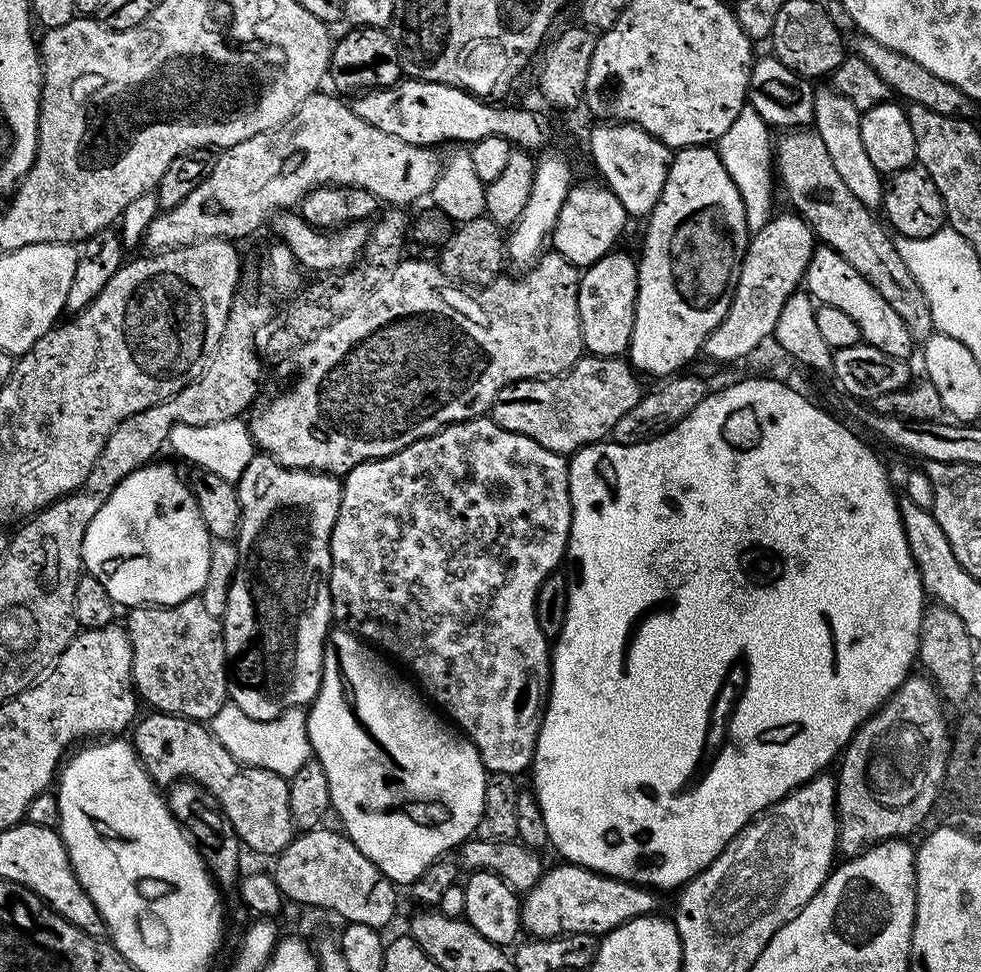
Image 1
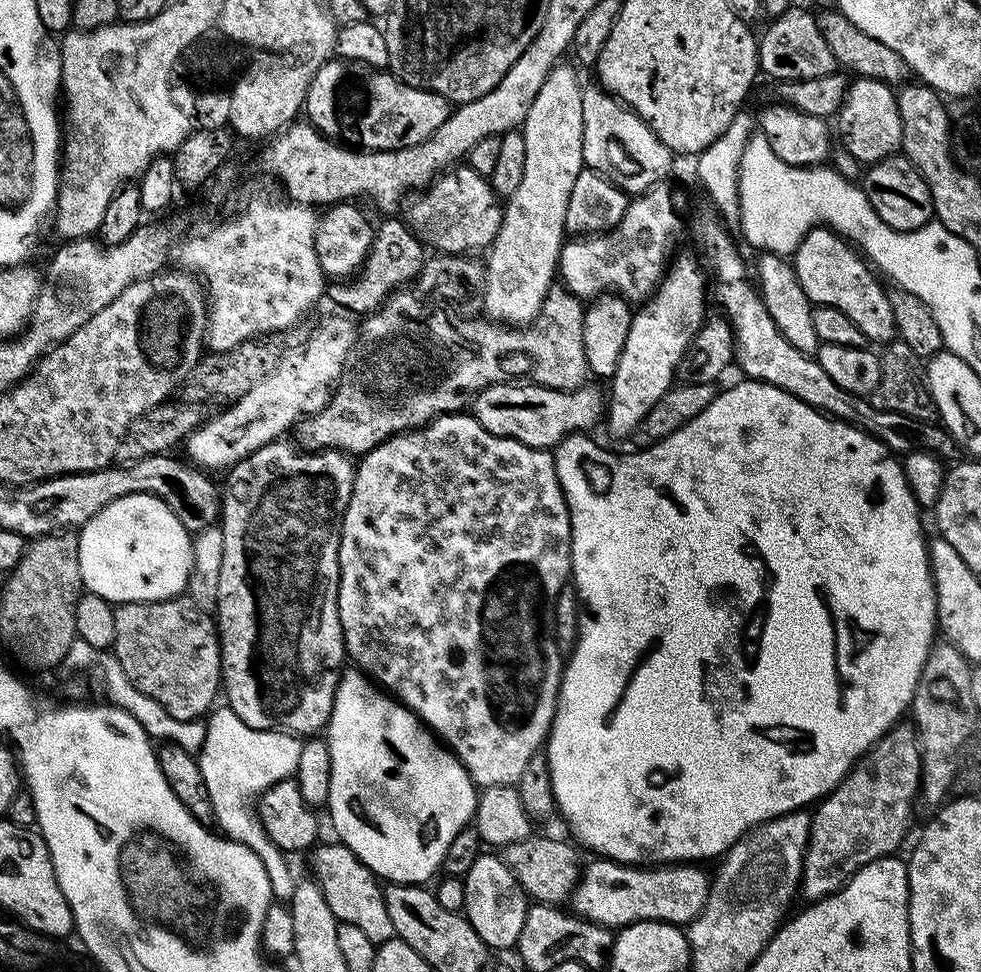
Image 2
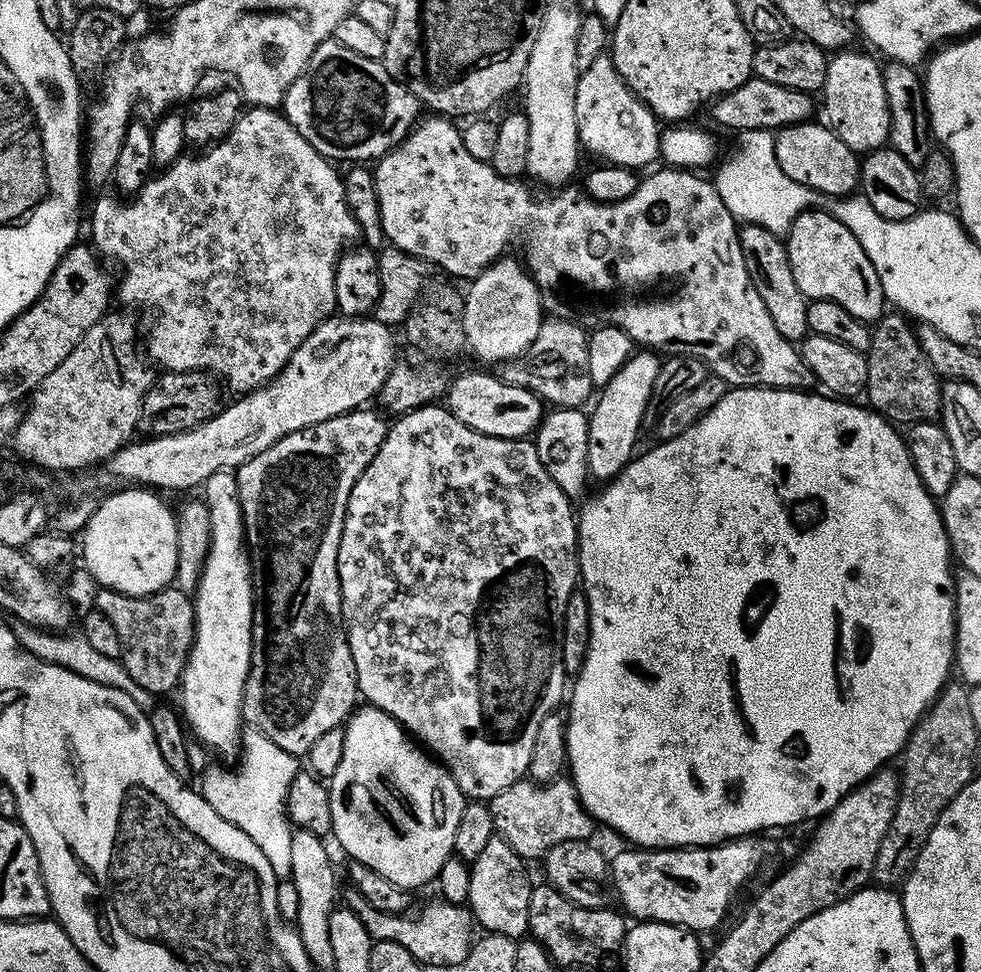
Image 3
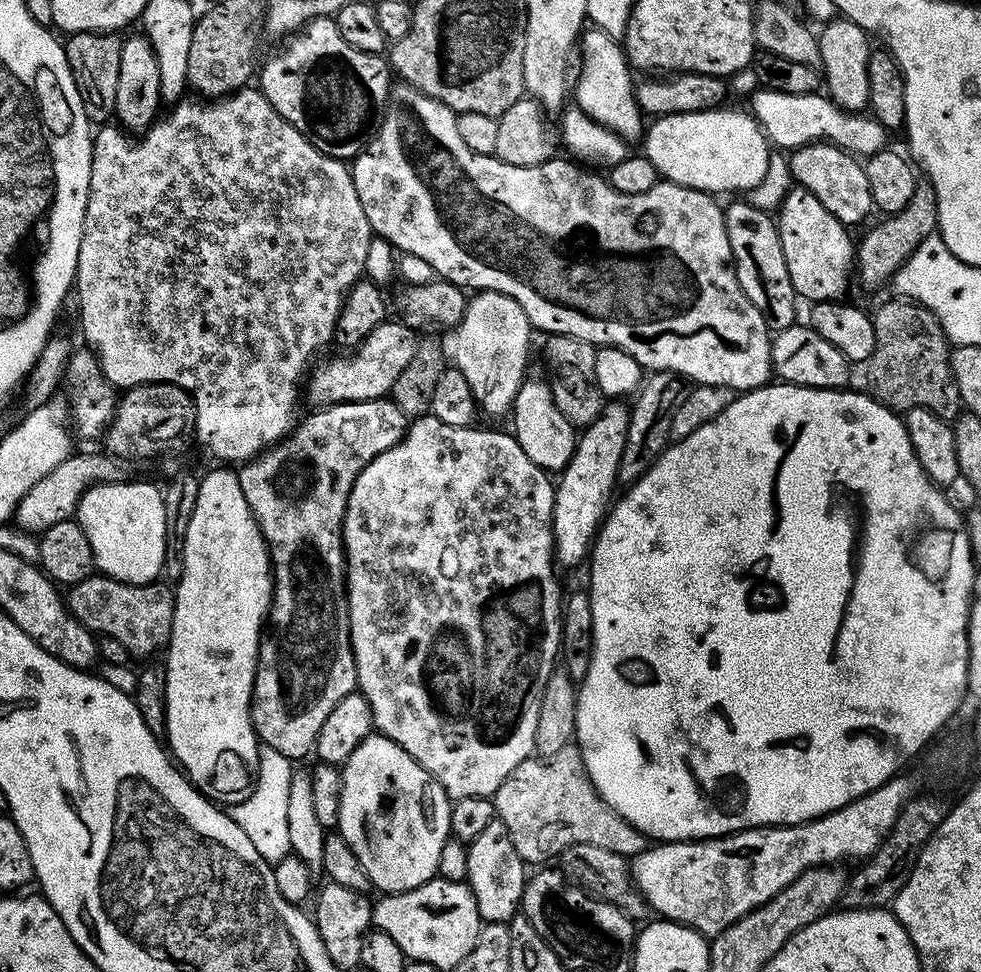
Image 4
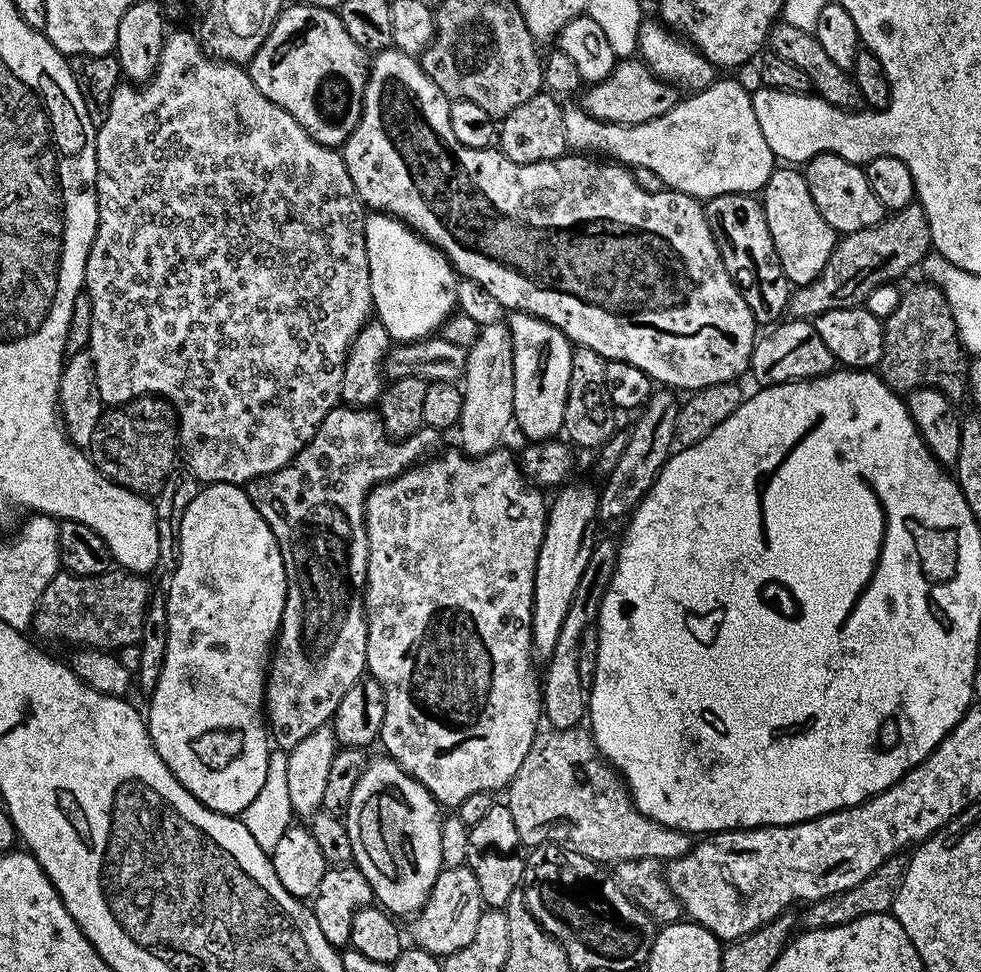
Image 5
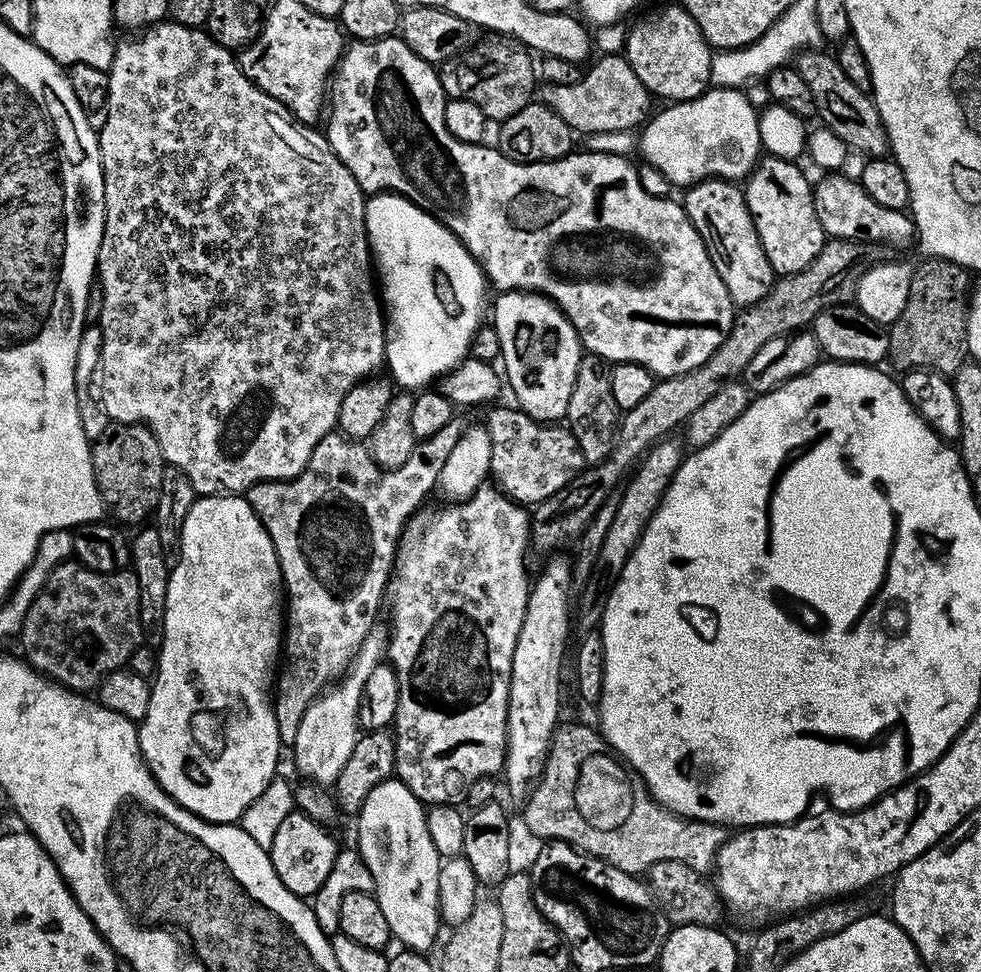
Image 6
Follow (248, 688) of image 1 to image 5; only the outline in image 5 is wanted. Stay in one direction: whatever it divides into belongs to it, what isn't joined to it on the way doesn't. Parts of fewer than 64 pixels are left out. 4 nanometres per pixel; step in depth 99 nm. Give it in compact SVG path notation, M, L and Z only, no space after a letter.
M337 406L328 411L326 418L322 418L314 438L310 438L307 446L289 464L274 470L270 474L259 476L256 480L250 480L246 485L248 497L251 498L258 514L262 514L266 526L270 526L274 538L282 550L282 562L286 566L286 578L288 579L286 606L282 614L280 630L276 633L274 655L271 657L270 667L266 673L266 687L264 689L266 724L270 729L271 739L277 749L290 750L294 746L298 746L298 742L302 742L302 738L310 738L310 734L314 734L314 730L325 727L338 710L338 702L342 702L342 694L346 694L346 690L350 690L350 686L354 686L354 682L358 682L365 675L368 666L366 662L368 619L364 616L364 583L366 582L366 570L368 569L368 539L364 529L364 503L368 501L368 493L377 484L382 484L386 480L393 480L398 474L402 474L408 468L411 468L417 458L425 455L425 453L423 454L424 440L422 437L423 435L420 434L408 436L405 440L397 443L389 437L388 431L384 429L379 411L372 408Z

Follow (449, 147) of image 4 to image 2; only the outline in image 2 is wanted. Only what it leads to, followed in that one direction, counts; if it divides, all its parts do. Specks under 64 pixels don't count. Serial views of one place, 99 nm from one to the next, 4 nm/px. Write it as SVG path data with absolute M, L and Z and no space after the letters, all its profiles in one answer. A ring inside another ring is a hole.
M456 166L445 171L412 199L407 201L406 223L418 239L437 253L476 254L479 248L487 249L491 245L500 229L502 208L498 197L491 183L473 168ZM658 183L639 193L629 203L622 222L609 232L569 239L560 250L558 265L563 287L584 302L605 294L619 294L629 302L647 301L656 285L664 279L673 255L672 247L684 232L684 220L680 215L688 200L682 189L668 183ZM719 219L716 220L702 221L696 228L696 240L704 251L703 259L706 264L708 259L707 267L710 269L711 279L712 276L716 279L714 300L724 307L723 315L732 325L735 363L740 363L743 375L747 379L759 380L761 384L786 390L811 408L816 408L837 420L845 420L863 432L869 432L894 454L907 453L911 446L916 450L934 452L941 458L957 455L956 440L944 429L943 424L932 420L919 420L913 416L898 414L894 410L878 410L868 396L842 390L842 386L838 386L838 382L834 382L834 378L830 378L830 374L826 374L826 370L822 370L822 366L809 353L794 350L794 346L790 346L790 342L782 338L774 318L770 318L764 300L754 287L753 281L744 277L744 260L740 257L735 242L728 237L729 229Z

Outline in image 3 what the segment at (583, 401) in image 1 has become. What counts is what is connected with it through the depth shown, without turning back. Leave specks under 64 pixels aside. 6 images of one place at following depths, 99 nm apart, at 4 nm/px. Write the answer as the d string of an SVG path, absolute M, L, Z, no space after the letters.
M464 372L454 377L446 388L448 411L458 418L458 422L470 426L470 430L478 430L487 436L507 440L531 437L546 415L545 401L531 387L510 384L499 375L496 376L488 372Z

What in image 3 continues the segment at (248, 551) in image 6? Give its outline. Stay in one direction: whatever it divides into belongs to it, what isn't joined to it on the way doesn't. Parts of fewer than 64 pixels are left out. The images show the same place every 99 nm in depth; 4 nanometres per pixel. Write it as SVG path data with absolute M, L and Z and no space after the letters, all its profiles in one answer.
M228 470L210 474L210 478L205 480L202 485L202 499L204 501L204 505L208 507L208 513L210 514L210 538L212 540L208 543L208 554L204 557L204 569L200 571L200 580L196 583L196 587L194 589L196 637L193 640L192 649L188 655L187 666L184 668L184 674L178 685L178 693L180 692L181 704L179 704L179 707L182 709L183 719L187 724L187 727L191 730L191 733L193 735L195 735L195 733L198 734L197 739L199 740L199 743L203 744L212 752L221 752L224 756L235 757L242 744L242 713L240 707L244 701L244 683L248 677L248 671L250 670L250 658L252 657L252 605L254 603L254 597L252 595L252 569L248 562L248 553L244 542L244 519L242 518L242 510L240 509L240 499L236 497L235 475Z

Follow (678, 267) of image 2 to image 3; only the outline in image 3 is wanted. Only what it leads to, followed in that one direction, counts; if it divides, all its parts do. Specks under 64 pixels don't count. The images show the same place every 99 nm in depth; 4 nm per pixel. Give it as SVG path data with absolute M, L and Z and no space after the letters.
M651 350L637 351L622 366L622 370L618 370L618 374L614 374L614 378L610 378L610 382L599 389L594 400L596 409L588 416L586 442L588 475L593 481L611 480L634 459L636 439L640 436L640 428L645 427L644 415L652 404L652 387L654 378L658 378L661 363L657 353Z

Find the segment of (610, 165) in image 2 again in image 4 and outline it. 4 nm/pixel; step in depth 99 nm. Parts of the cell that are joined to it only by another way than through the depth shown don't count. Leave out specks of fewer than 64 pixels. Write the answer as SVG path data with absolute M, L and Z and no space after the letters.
M595 26L583 29L578 41L582 66L581 78L574 89L575 107L580 108L594 122L609 128L625 142L639 141L645 135L646 120L636 100L633 69L630 67L628 57L624 54L624 45L619 39L611 37L606 30Z

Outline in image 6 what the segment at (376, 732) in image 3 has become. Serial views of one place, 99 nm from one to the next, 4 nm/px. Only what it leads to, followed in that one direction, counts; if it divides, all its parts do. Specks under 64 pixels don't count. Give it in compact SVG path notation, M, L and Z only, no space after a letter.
M399 778L384 780L370 794L366 794L366 802L362 802L355 817L355 847L360 856L370 866L370 874L374 878L374 894L378 898L378 906L382 906L382 914L386 914L386 922L390 922L390 930L397 941L401 940L405 949L427 953L428 947L436 940L436 931L442 928L440 918L440 891L438 890L438 874L442 858L438 850L434 850L434 842L430 842L430 830L426 830L428 813L422 801L408 789Z

